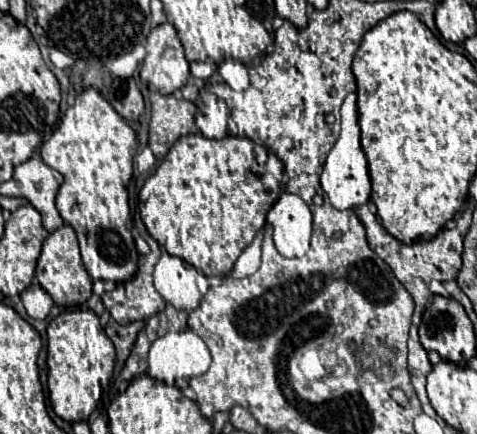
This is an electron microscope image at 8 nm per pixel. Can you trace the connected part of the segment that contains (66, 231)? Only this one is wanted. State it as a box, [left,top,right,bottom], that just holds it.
[36,225,92,307]

